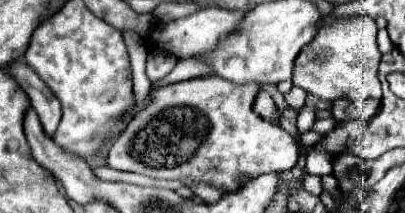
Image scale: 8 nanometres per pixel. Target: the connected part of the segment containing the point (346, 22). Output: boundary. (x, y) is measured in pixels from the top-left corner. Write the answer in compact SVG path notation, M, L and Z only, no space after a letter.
M350 16L350 18L334 18L324 22L316 34L316 38L306 44L296 58L292 82L294 86L306 90L308 94L320 100L380 100L382 88L378 80L378 64L380 50L376 41L378 28L370 16Z

